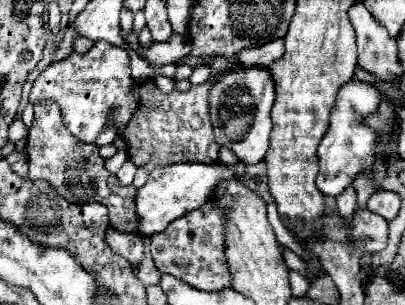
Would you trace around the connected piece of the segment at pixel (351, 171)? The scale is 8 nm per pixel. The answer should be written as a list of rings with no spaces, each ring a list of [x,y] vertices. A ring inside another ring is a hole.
[[[348,81],[336,99],[336,107],[330,115],[330,129],[320,141],[318,147],[318,159],[320,159],[320,173],[316,177],[316,185],[324,195],[338,197],[354,179],[356,175],[368,165],[368,153],[370,153],[370,165],[376,155],[376,135],[372,129],[360,125],[360,119],[368,113],[374,113],[380,103],[380,91],[362,81]]]

